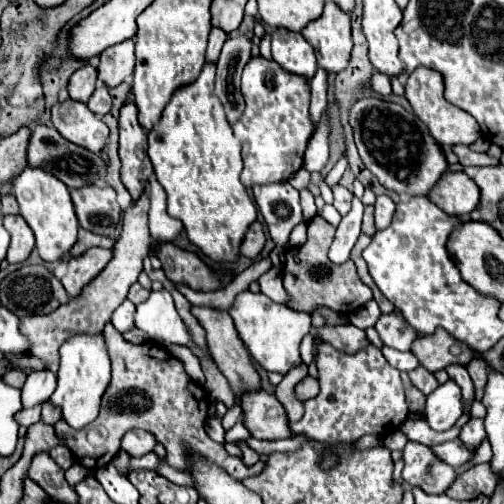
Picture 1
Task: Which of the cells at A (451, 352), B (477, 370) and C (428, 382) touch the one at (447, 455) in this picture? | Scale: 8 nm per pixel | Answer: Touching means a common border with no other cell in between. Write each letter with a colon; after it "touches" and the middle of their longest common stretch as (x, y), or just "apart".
A: apart
B: apart
C: apart

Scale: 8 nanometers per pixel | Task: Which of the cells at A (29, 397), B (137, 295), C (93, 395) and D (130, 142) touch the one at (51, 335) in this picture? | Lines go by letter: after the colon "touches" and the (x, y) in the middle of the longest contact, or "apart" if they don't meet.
A: touches (51, 371)
B: touches (129, 288)
C: touches (68, 337)
D: touches (140, 193)

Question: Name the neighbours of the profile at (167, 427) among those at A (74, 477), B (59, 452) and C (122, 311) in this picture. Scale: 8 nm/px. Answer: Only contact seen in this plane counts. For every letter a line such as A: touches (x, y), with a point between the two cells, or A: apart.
A: touches (80, 464)
B: touches (70, 450)
C: touches (115, 327)

